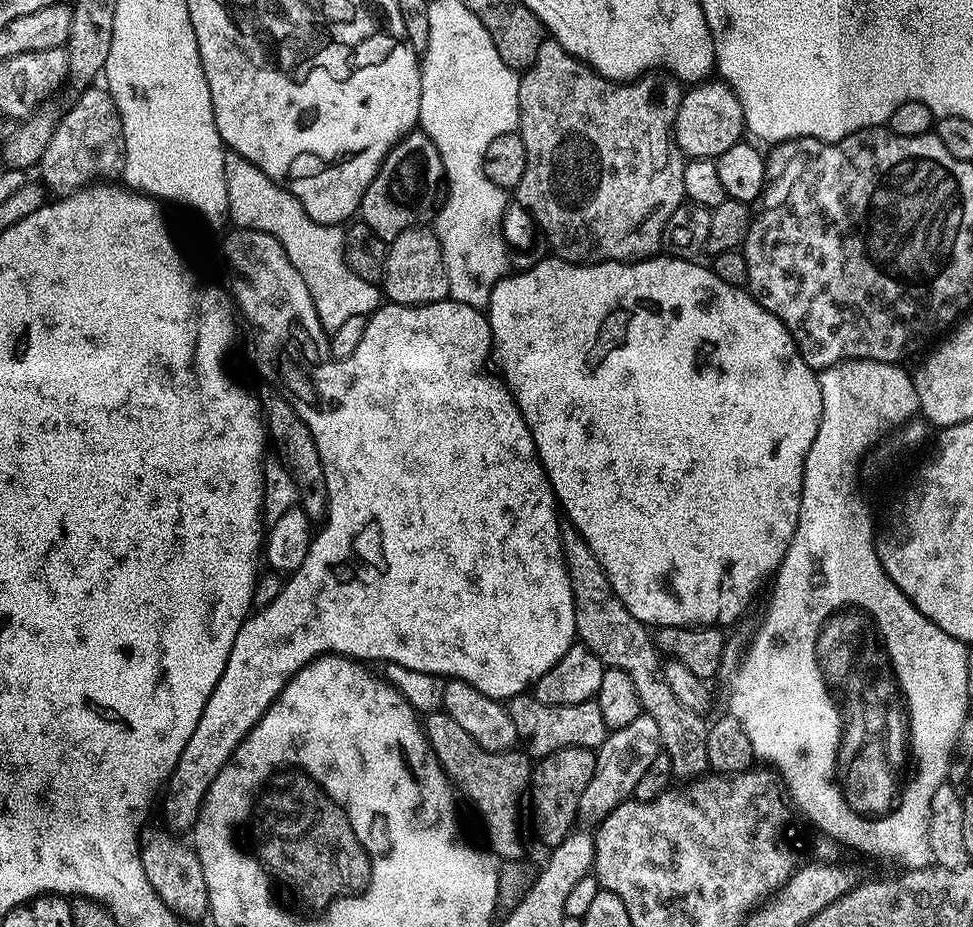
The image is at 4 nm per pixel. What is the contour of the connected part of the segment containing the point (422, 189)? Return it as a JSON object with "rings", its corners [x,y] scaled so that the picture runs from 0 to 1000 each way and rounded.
{"rings":[[[424,140],[414,147],[391,176],[386,191],[380,196],[368,225],[369,236],[388,257],[402,260],[413,248],[427,246],[443,238],[449,231],[450,214],[453,210],[457,188],[454,170],[446,153],[434,140]]]}

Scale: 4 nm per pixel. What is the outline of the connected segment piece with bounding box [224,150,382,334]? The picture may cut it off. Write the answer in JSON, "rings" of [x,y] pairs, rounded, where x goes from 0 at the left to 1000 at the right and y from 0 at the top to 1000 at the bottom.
{"rings":[[[234,162],[230,166],[232,183],[232,214],[234,215],[235,238],[244,246],[260,245],[259,229],[268,229],[271,234],[265,237],[266,245],[273,252],[286,257],[290,261],[290,270],[294,270],[294,278],[302,283],[302,291],[310,296],[310,304],[314,304],[314,313],[319,313],[319,321],[323,321],[323,334],[327,334],[327,343],[333,357],[345,360],[349,353],[361,342],[378,341],[392,331],[393,315],[387,307],[376,304],[376,300],[368,300],[354,277],[356,250],[347,242],[328,242],[314,231],[310,218],[302,214],[288,198],[284,198],[265,179],[261,179],[249,166]]]}

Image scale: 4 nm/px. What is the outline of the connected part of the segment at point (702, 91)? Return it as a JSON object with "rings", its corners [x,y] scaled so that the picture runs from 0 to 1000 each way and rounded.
{"rings":[[[720,88],[700,102],[699,113],[691,133],[691,146],[704,169],[712,173],[735,173],[746,166],[750,157],[762,154],[766,146],[763,110],[743,88]]]}

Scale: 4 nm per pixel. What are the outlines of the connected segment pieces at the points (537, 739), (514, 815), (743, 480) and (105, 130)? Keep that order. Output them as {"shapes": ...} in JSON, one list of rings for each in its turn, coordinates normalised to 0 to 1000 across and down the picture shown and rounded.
{"shapes":[[[[535,749],[521,756],[520,763],[524,779],[528,779],[531,799],[547,818],[564,816],[579,807],[615,808],[627,789],[612,754],[590,762],[565,762],[561,757],[553,757],[549,749]]],[[[455,766],[439,769],[435,783],[436,791],[440,793],[440,806],[446,809],[450,822],[456,828],[456,834],[471,851],[472,858],[474,860],[477,858],[489,871],[489,876],[493,879],[493,889],[497,892],[497,902],[502,905],[501,918],[518,930],[533,929],[535,927],[533,923],[539,919],[539,910],[534,907],[534,862],[538,859],[540,862],[547,845],[548,821],[534,809],[521,811],[495,809],[495,805],[491,805],[491,800],[487,800],[487,796],[483,796],[483,792],[479,792],[479,787],[475,787],[475,783],[471,783],[471,779],[467,779],[467,775],[462,775]]],[[[682,274],[665,280],[626,283],[623,285],[588,285],[585,280],[566,279],[557,278],[545,292],[527,292],[511,304],[504,317],[499,340],[504,367],[508,372],[508,388],[514,392],[514,401],[518,405],[518,408],[516,407],[517,413],[524,420],[527,433],[534,439],[534,452],[541,455],[544,470],[549,472],[551,495],[559,505],[562,521],[567,523],[570,543],[575,547],[576,544],[580,547],[580,552],[584,556],[583,564],[592,570],[594,576],[598,576],[602,589],[606,589],[610,602],[615,602],[631,641],[639,649],[639,654],[643,654],[643,658],[647,658],[647,662],[653,669],[658,669],[664,675],[673,675],[674,677],[688,677],[689,675],[713,677],[752,673],[768,658],[769,650],[776,645],[777,638],[784,632],[785,625],[787,625],[787,630],[790,622],[802,612],[806,597],[816,580],[816,572],[820,567],[820,554],[822,553],[828,490],[832,490],[832,481],[837,477],[837,468],[841,468],[841,455],[845,451],[843,407],[837,398],[828,395],[824,382],[818,375],[816,365],[810,359],[803,345],[795,343],[795,339],[791,339],[791,334],[784,332],[765,311],[755,311],[742,304],[742,300],[738,300],[732,294],[731,288],[724,286],[723,289],[721,286],[715,285],[719,283],[714,279],[688,278]]],[[[92,94],[77,107],[74,118],[61,126],[39,178],[44,197],[58,209],[80,207],[102,192],[111,192],[114,186],[122,187],[127,179],[125,127],[110,94]]]]}

